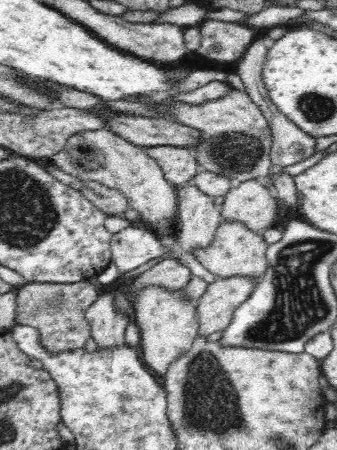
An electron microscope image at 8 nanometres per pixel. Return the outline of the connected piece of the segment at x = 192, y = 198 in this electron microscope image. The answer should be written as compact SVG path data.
M190 185L177 189L178 199L178 244L188 254L209 249L222 215L217 211L213 198Z

